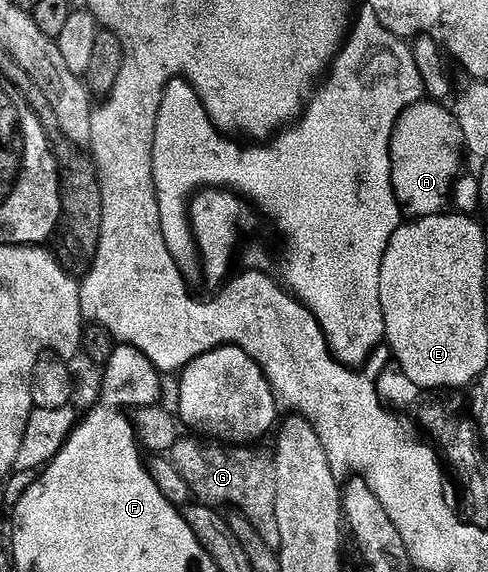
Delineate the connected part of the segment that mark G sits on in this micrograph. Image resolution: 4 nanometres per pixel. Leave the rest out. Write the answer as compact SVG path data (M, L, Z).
M180 438L169 453L171 465L187 483L192 497L200 504L209 504L219 510L231 509L240 512L266 544L278 545L274 459L268 453L266 456L263 452L254 452L255 448L251 446L224 446L219 442L193 439L195 440Z

